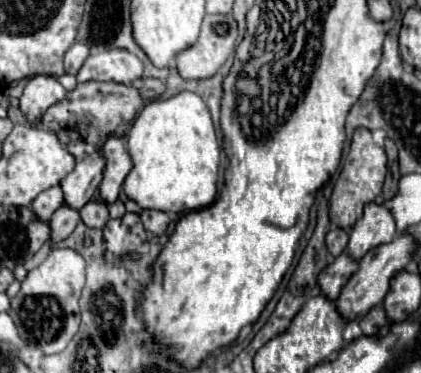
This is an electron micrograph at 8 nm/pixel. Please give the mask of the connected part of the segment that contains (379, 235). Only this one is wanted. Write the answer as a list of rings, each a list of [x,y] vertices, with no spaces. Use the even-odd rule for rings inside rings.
[[[379,203],[365,205],[363,217],[355,223],[349,233],[347,253],[353,259],[361,259],[371,247],[389,243],[397,237],[397,227],[391,211]]]

